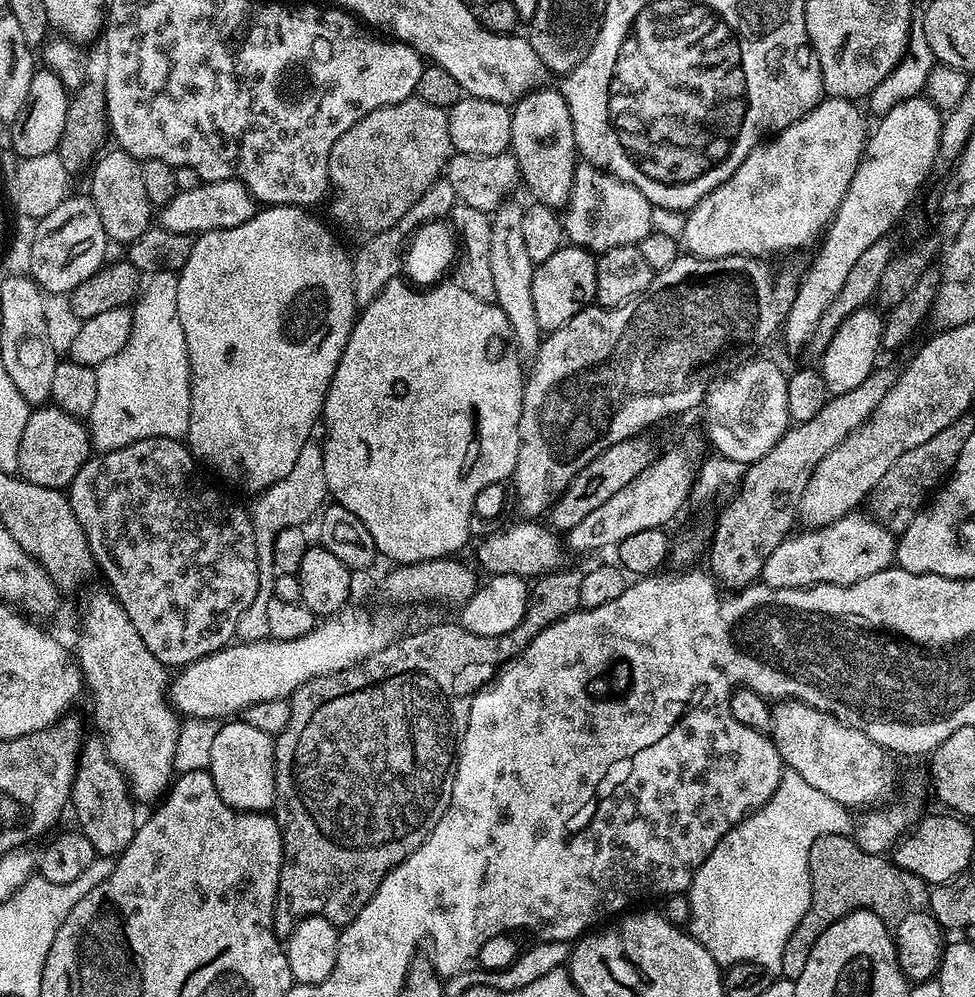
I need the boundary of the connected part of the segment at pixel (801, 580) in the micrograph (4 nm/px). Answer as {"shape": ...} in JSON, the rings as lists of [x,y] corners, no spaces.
{"shape":[[[863,511],[848,512],[838,518],[838,522],[800,531],[787,536],[774,550],[774,554],[766,558],[766,566],[762,566],[760,580],[767,588],[812,588],[815,584],[853,584],[862,578],[870,578],[870,574],[878,574],[893,567],[897,537]]]}

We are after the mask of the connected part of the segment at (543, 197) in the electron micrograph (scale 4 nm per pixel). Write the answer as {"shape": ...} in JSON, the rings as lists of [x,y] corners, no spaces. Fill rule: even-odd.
{"shape":[[[541,86],[511,105],[511,153],[520,171],[523,187],[533,192],[541,204],[557,210],[563,209],[570,198],[574,170],[578,163],[574,122],[562,95],[555,87]]]}

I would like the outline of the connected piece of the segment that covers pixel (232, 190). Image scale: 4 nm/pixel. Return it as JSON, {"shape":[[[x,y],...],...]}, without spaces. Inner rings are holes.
{"shape":[[[209,180],[200,183],[194,190],[177,191],[176,196],[159,209],[158,224],[171,232],[192,236],[242,226],[242,222],[250,222],[257,211],[257,201],[253,200],[240,180]]]}

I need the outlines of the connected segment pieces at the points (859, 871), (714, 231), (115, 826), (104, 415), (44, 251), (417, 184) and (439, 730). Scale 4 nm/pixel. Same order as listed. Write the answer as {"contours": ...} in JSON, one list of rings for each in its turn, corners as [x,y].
{"contours":[[[[826,834],[818,837],[814,846],[810,846],[808,855],[808,865],[810,866],[810,882],[812,883],[812,897],[810,906],[798,922],[794,934],[790,934],[790,939],[786,941],[786,950],[782,950],[782,970],[779,975],[783,979],[795,981],[802,974],[806,967],[806,958],[810,958],[810,950],[814,950],[814,942],[823,932],[834,923],[834,918],[842,918],[844,910],[850,909],[854,904],[854,890],[862,896],[856,896],[858,902],[866,902],[870,888],[876,888],[876,882],[882,886],[916,886],[918,882],[924,882],[914,874],[902,870],[897,864],[892,863],[887,855],[876,855],[862,851],[851,835]]],[[[825,98],[821,100],[820,105],[810,114],[806,114],[798,122],[783,128],[781,132],[775,133],[771,138],[765,139],[757,144],[750,154],[746,154],[746,162],[722,182],[722,186],[715,188],[706,198],[702,198],[696,203],[696,207],[687,213],[688,221],[686,230],[682,237],[682,244],[685,249],[693,256],[701,256],[704,260],[710,258],[722,258],[723,256],[755,256],[757,258],[769,258],[775,252],[796,252],[799,248],[804,248],[812,239],[819,237],[832,222],[832,217],[836,215],[838,206],[850,186],[850,182],[856,173],[856,167],[860,164],[860,157],[864,155],[864,146],[866,143],[866,128],[864,132],[864,116],[859,112],[857,105],[850,100],[841,100],[839,98]]],[[[85,739],[76,762],[76,776],[72,780],[70,797],[71,811],[76,811],[78,830],[86,838],[90,838],[90,846],[94,846],[97,857],[115,858],[130,846],[138,827],[134,797],[128,787],[128,780],[114,766],[114,762],[105,751],[103,739]]],[[[158,272],[151,277],[152,280],[143,285],[138,299],[132,308],[132,329],[126,346],[114,358],[106,358],[97,366],[96,377],[98,378],[98,398],[94,398],[94,410],[90,417],[90,435],[92,447],[97,453],[113,452],[122,446],[130,446],[142,438],[170,438],[180,440],[188,435],[188,423],[190,422],[190,366],[188,365],[188,351],[186,350],[186,334],[182,334],[182,322],[178,318],[178,275],[174,272]]],[[[70,194],[66,196],[59,206],[50,210],[50,214],[46,214],[41,220],[37,220],[36,224],[37,230],[33,249],[30,250],[28,271],[31,279],[35,280],[38,287],[45,293],[70,294],[78,286],[82,286],[82,282],[86,282],[86,278],[90,278],[99,268],[105,266],[104,255],[107,254],[108,248],[110,249],[110,241],[106,230],[102,230],[102,218],[98,218],[98,210],[94,206],[91,195]]],[[[409,98],[382,106],[370,114],[363,116],[346,134],[342,134],[334,142],[328,159],[328,182],[330,185],[330,204],[332,200],[332,216],[336,219],[335,227],[353,236],[356,242],[363,242],[390,230],[434,181],[441,179],[448,160],[454,155],[447,111],[438,106],[430,106],[430,102],[422,102],[419,98]]],[[[567,566],[559,570],[549,572],[539,577],[540,597],[533,599],[528,605],[528,612],[522,618],[514,630],[510,630],[501,636],[479,636],[470,634],[459,622],[452,624],[432,624],[421,632],[412,632],[409,636],[401,635],[399,638],[378,650],[372,656],[366,657],[361,664],[354,665],[334,674],[326,674],[306,682],[300,689],[292,693],[290,697],[290,722],[286,722],[286,730],[282,730],[275,737],[276,745],[276,803],[274,815],[280,833],[284,839],[284,861],[280,867],[280,881],[276,891],[276,909],[272,915],[272,921],[276,927],[276,934],[286,938],[294,930],[294,926],[307,916],[325,916],[331,924],[343,926],[351,922],[355,916],[370,902],[370,898],[378,890],[382,878],[391,868],[398,867],[407,856],[412,856],[422,842],[438,826],[438,822],[444,817],[444,811],[452,799],[450,787],[450,773],[454,768],[454,761],[458,755],[461,740],[464,739],[464,731],[468,729],[468,715],[472,705],[472,697],[485,686],[496,679],[498,673],[509,662],[516,659],[526,646],[543,628],[548,628],[562,617],[569,616],[571,612],[580,608],[582,598],[582,578],[584,572],[575,572]]]]}

